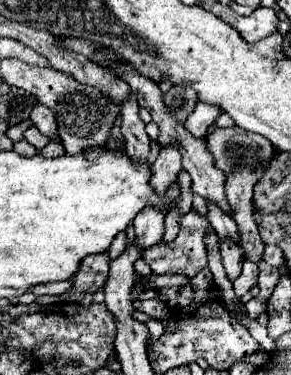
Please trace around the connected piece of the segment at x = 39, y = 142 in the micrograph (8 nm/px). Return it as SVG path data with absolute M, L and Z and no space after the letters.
M30 126L30 128L24 132L24 140L26 140L26 142L30 142L36 150L42 150L42 148L50 142L50 140L48 140L46 136L42 136L34 126Z

